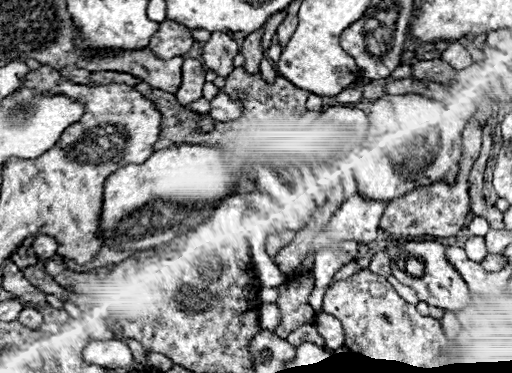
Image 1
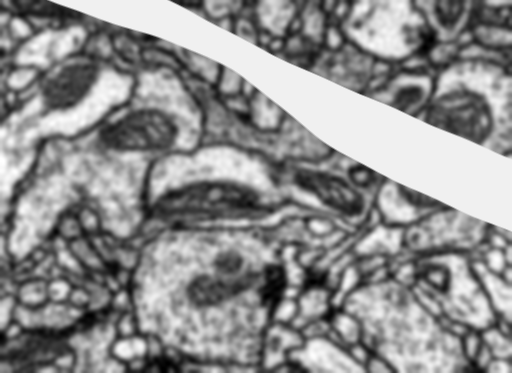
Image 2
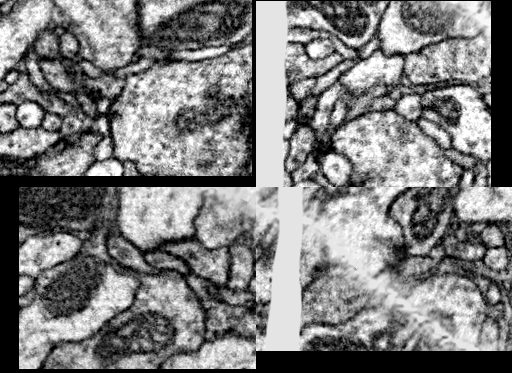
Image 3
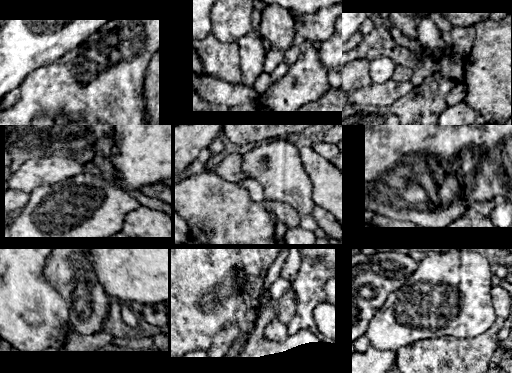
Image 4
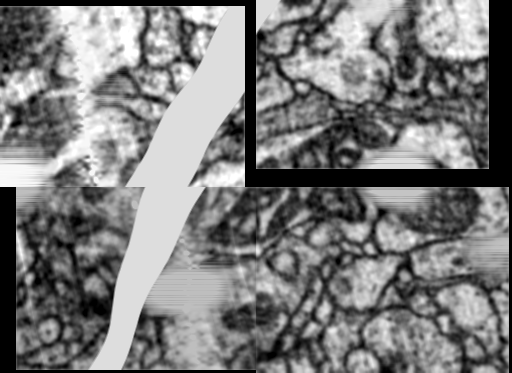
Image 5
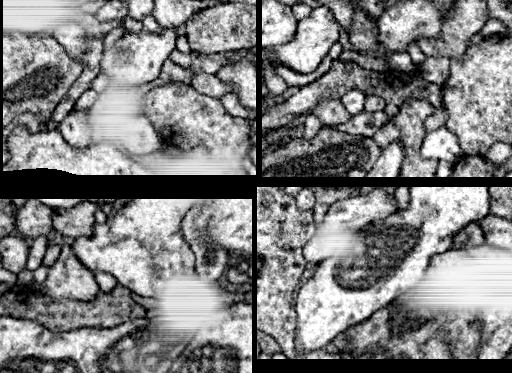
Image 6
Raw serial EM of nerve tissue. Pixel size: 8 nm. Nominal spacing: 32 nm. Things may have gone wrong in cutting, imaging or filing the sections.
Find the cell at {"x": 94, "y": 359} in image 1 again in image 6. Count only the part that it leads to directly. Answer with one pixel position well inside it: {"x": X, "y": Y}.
{"x": 443, "y": 145}

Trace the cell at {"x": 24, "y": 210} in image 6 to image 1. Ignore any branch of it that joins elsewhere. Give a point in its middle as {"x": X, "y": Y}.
{"x": 220, "y": 51}

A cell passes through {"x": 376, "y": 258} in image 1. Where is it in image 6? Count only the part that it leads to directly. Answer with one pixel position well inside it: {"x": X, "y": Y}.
{"x": 203, "y": 83}

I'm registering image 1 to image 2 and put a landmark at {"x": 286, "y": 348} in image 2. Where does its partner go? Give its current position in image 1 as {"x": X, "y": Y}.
{"x": 277, "y": 359}

